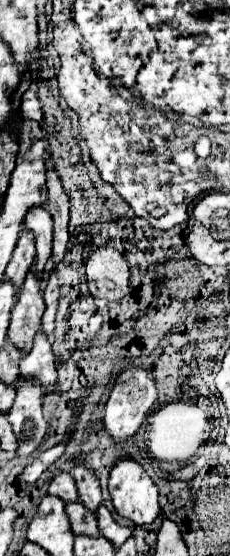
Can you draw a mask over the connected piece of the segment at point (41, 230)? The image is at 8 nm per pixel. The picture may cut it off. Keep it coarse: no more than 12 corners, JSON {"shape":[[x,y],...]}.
{"shape":[[45,208],[29,210],[25,228],[37,246],[35,274],[51,256],[53,220]]}

